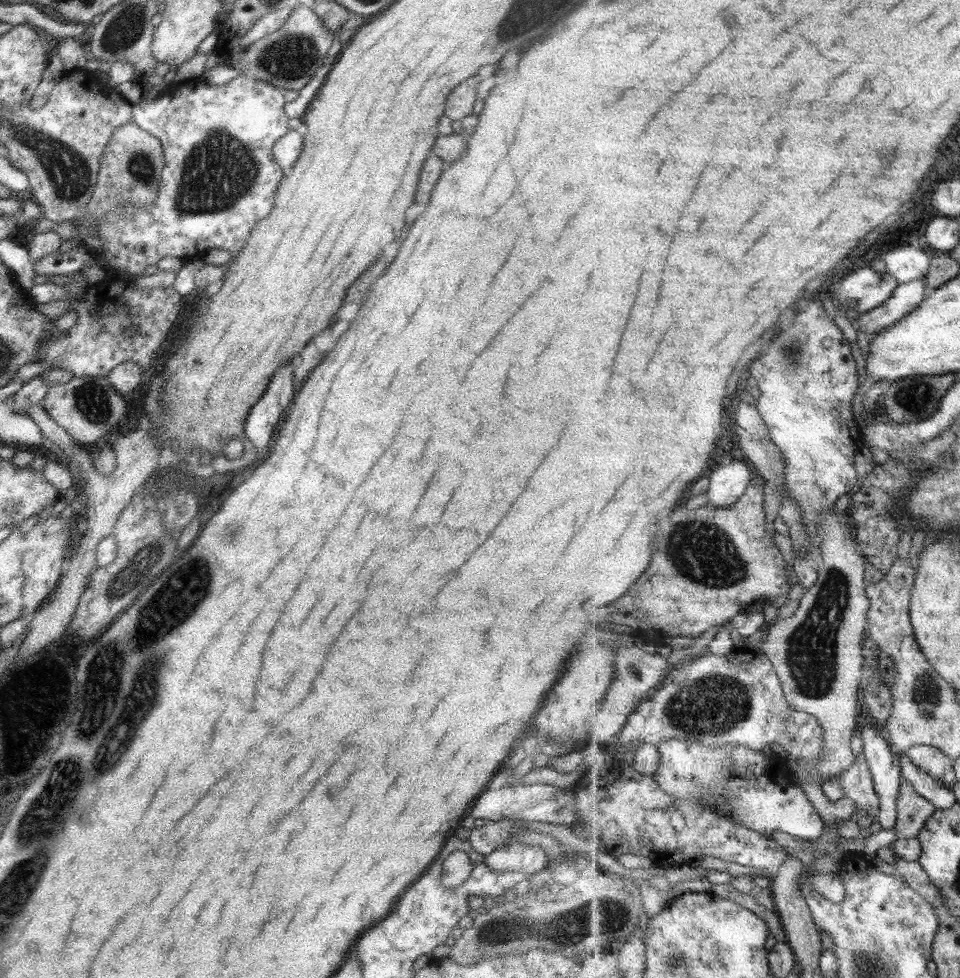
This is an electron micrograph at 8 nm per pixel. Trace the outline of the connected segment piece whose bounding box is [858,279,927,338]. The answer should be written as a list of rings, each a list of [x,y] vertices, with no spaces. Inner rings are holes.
[[[925,279],[900,284],[885,304],[858,316],[860,330],[870,338],[877,336],[917,310],[926,299],[925,291]]]

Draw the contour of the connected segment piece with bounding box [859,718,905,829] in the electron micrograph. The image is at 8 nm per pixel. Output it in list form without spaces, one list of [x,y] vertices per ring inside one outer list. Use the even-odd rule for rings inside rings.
[[[860,718],[861,738],[863,739],[862,754],[866,757],[867,763],[870,765],[871,773],[874,776],[874,787],[878,789],[878,795],[881,797],[879,812],[875,818],[882,828],[891,829],[898,821],[898,800],[900,788],[905,780],[902,777],[901,763],[897,759],[897,753],[894,752],[894,746],[886,739],[886,735],[882,734],[881,728],[871,719]]]

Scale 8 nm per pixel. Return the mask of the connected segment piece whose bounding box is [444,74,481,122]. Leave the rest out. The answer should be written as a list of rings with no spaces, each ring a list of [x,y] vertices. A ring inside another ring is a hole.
[[[475,74],[460,82],[447,95],[444,115],[451,121],[459,120],[471,114],[473,101],[476,99],[476,86],[480,81],[480,77]]]

